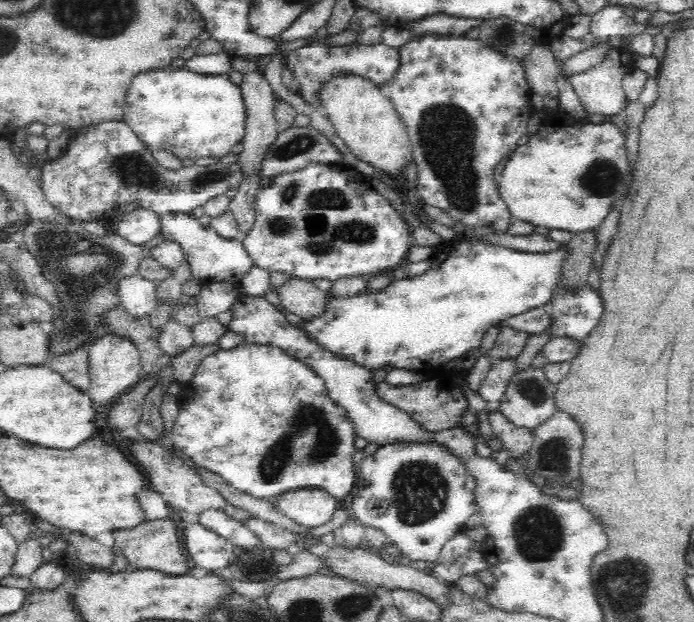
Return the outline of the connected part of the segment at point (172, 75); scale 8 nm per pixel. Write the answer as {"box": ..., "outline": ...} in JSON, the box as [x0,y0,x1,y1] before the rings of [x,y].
{"box":[123,67,246,159],"outline":[[[164,67],[139,72],[131,80],[126,93],[123,120],[132,127],[146,148],[163,149],[179,159],[220,158],[228,156],[232,146],[240,144],[246,130],[246,105],[241,87],[231,82],[228,75],[198,74],[186,67]]]}

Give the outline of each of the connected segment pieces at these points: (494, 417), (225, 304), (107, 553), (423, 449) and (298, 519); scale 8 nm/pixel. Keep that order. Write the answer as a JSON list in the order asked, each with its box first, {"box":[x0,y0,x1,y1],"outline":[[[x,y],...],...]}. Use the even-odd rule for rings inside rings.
[{"box":[486,411,533,459],"outline":[[[499,411],[486,415],[494,438],[502,442],[502,446],[509,452],[510,458],[521,459],[529,452],[533,445],[532,432],[528,428],[515,426]]]},{"box":[195,282,237,319],"outline":[[[214,282],[202,287],[195,296],[195,306],[202,319],[215,317],[222,312],[228,312],[237,298],[235,284]]]},{"box":[67,531,116,568],"outline":[[[78,531],[67,533],[67,539],[70,547],[76,550],[73,557],[80,562],[84,562],[88,566],[94,564],[97,568],[108,568],[114,564],[116,554],[114,554],[115,548],[112,546],[104,546],[96,538],[89,538]]]},{"box":[352,440,477,564],"outline":[[[430,440],[430,442],[394,442],[384,443],[378,450],[362,460],[360,476],[355,482],[352,509],[354,518],[382,530],[393,546],[398,548],[403,556],[413,560],[425,560],[434,564],[440,556],[444,544],[464,530],[466,521],[477,513],[475,493],[466,488],[468,476],[467,463],[459,455],[448,449],[448,445]]]},{"box":[275,488,339,528],"outline":[[[300,488],[275,499],[276,509],[303,528],[324,526],[339,507],[339,500],[320,489]]]}]

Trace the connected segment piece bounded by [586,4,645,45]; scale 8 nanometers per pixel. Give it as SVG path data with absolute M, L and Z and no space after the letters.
M608 4L591 16L589 29L587 32L591 44L606 42L608 38L627 35L628 33L638 34L645 30L644 26L633 20L626 18L623 7Z

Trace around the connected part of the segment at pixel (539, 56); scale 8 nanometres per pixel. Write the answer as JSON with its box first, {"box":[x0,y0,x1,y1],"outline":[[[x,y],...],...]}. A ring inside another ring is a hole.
{"box":[520,45,558,99],"outline":[[[534,45],[529,54],[520,61],[524,78],[534,94],[554,95],[557,99],[558,87],[555,76],[558,73],[556,59],[546,46]]]}

